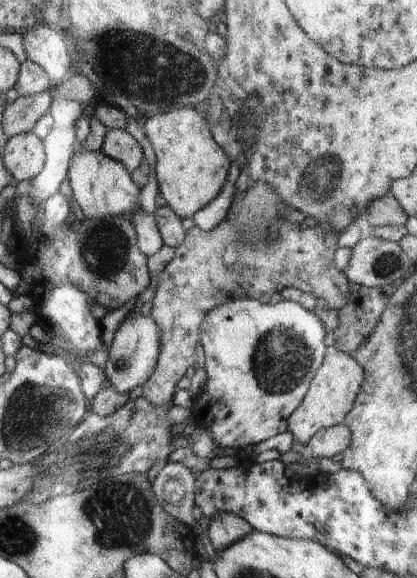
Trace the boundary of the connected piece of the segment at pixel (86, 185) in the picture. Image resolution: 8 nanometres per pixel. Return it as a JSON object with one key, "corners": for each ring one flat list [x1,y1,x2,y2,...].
{"corners":[[77,145,75,155,71,159,71,167,67,179,72,186,74,201,80,206,88,219,128,218,126,213,134,211,138,203,138,184,130,179,128,171,118,160,104,155,103,151,88,151]]}

